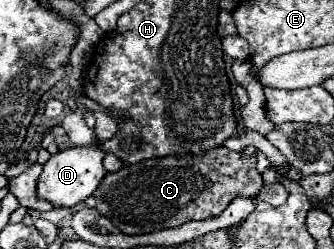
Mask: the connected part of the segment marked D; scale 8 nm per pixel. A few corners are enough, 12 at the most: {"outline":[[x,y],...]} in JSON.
{"outline":[[99,140],[59,150],[37,196],[75,208],[107,174]]}

